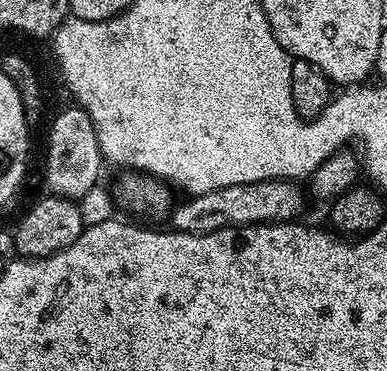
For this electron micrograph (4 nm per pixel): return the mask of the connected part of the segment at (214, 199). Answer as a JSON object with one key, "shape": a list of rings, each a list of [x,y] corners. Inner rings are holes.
{"shape":[[[265,180],[240,186],[224,186],[220,190],[205,192],[199,196],[190,196],[182,205],[169,213],[173,231],[188,234],[208,234],[212,230],[220,230],[243,224],[277,224],[290,222],[302,212],[308,196],[302,192],[293,180]]]}

